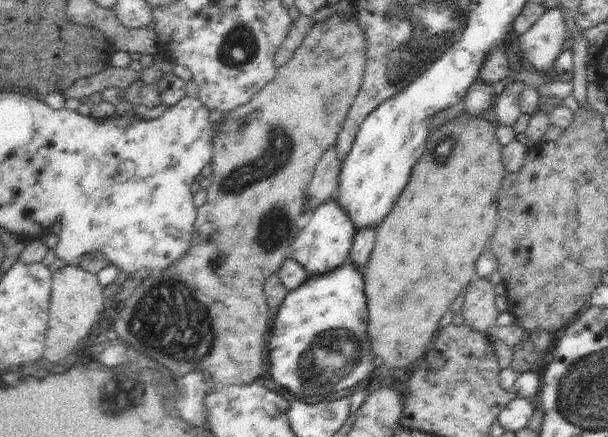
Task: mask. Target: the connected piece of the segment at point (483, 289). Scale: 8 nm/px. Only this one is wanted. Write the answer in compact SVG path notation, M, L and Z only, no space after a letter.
M489 279L471 281L460 306L459 313L464 316L464 322L472 329L489 335L488 330L496 324L500 314L495 296L495 285Z

